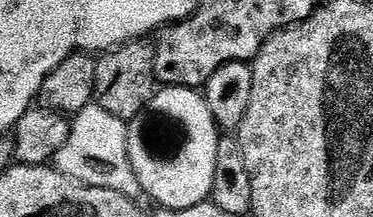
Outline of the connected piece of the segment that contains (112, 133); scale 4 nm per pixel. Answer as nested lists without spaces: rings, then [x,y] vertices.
[[[87,102],[78,109],[70,126],[70,136],[55,155],[53,167],[78,184],[111,188],[121,196],[134,198],[142,192],[134,168],[130,164],[127,121],[108,114],[96,102]]]

